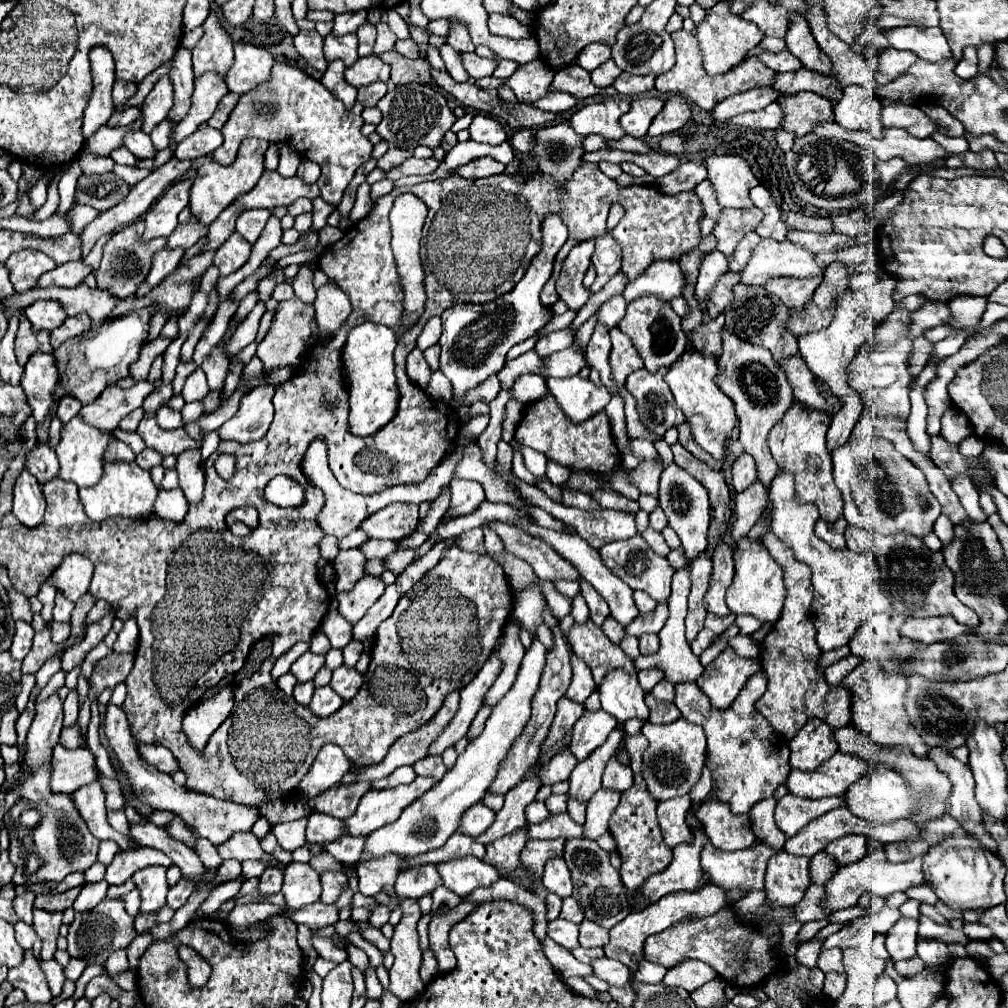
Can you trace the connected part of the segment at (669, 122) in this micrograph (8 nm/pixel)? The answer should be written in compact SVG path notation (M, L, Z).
M670 96L664 104L664 112L656 116L652 122L652 128L648 130L648 136L662 136L676 132L690 120L690 108L682 96Z

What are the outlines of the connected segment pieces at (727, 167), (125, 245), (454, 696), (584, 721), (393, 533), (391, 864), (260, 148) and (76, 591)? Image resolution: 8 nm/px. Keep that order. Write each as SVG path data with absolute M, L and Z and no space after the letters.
M708 156L704 160L708 168L708 180L712 182L712 188L716 192L716 200L724 208L752 208L752 200L748 198L748 192L752 186L758 186L756 176L752 174L748 162L740 156Z
M138 220L134 224L128 224L124 230L112 234L112 238L104 244L102 264L98 270L94 270L100 290L108 290L110 294L114 294L118 298L128 298L144 282L144 278L148 276L150 266L152 266L152 256L166 246L166 238L154 238L154 240L144 242L142 232L144 232L144 222Z
M450 692L444 698L440 712L436 712L436 716L432 716L432 720L424 724L424 728L418 728L416 732L410 732L408 736L398 738L396 744L392 744L392 748L388 750L388 756L380 764L366 766L360 770L360 780L380 780L390 776L400 766L412 766L414 762L422 760L428 754L428 746L438 738L438 734L456 714L458 702L460 702L460 694Z
M586 710L584 716L580 716L580 720L572 728L572 732L574 732L574 738L570 742L572 756L576 756L578 762L586 760L600 744L604 744L604 740L616 726L618 726L618 722L608 712Z
M392 504L384 510L378 510L376 514L368 516L360 528L366 532L366 536L378 538L378 540L402 540L410 536L420 522L418 506L414 504Z
M388 854L380 860L368 860L356 866L358 880L360 880L360 892L364 896L376 896L376 894L386 894L388 896L388 908L394 910L398 908L398 900L394 900L394 888L392 884L396 882L398 868L404 860L400 856Z
M248 138L240 144L238 150L238 158L232 166L220 166L214 160L206 160L204 166L198 170L192 190L190 190L190 210L194 216L200 216L202 224L212 224L216 220L216 216L230 206L240 194L246 194L248 190L252 190L256 186L256 182L260 180L262 172L264 172L264 152L268 148L266 140L258 140L258 138Z
M72 552L54 570L50 584L56 590L62 590L68 596L68 600L76 602L82 594L88 592L90 580L92 580L92 562L86 556Z

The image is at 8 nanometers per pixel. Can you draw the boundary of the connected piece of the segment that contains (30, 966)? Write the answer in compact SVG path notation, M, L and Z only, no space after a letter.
M32 952L24 954L24 962L12 970L8 970L8 982L14 988L20 988L26 994L28 1002L46 1004L52 1000L52 994L46 984L46 976L40 970L40 962Z

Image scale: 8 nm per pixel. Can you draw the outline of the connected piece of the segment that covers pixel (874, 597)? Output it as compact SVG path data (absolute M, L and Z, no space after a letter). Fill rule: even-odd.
M778 470L772 482L770 502L774 504L770 530L778 540L794 550L798 562L806 564L812 570L814 600L810 608L810 620L818 630L818 646L822 650L834 650L848 644L848 640L852 640L852 636L856 634L860 622L864 622L874 612L886 612L890 608L890 602L884 598L880 588L880 572L874 558L866 552L850 552L848 548L834 550L814 534L815 524L820 518L818 508L814 504L800 504L794 500L792 474Z

